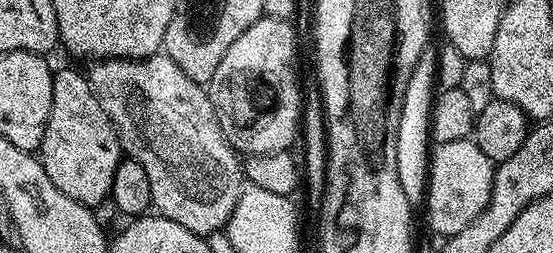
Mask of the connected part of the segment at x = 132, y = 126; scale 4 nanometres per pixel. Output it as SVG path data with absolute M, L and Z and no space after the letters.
M164 52L155 53L150 58L107 58L94 61L90 66L93 67L87 70L89 83L99 104L103 104L103 112L109 114L109 119L117 127L117 139L121 141L122 151L139 164L143 164L143 172L147 172L147 181L151 184L152 209L160 217L175 220L175 224L183 224L183 228L187 228L192 234L208 236L224 231L231 220L231 212L235 212L235 204L239 204L239 196L246 180L242 159L223 136L223 128L219 128L219 116L215 116L208 89L202 83L191 80L191 76L187 76L187 72L183 72L183 68L179 68L179 64L175 64L175 60L171 60Z

